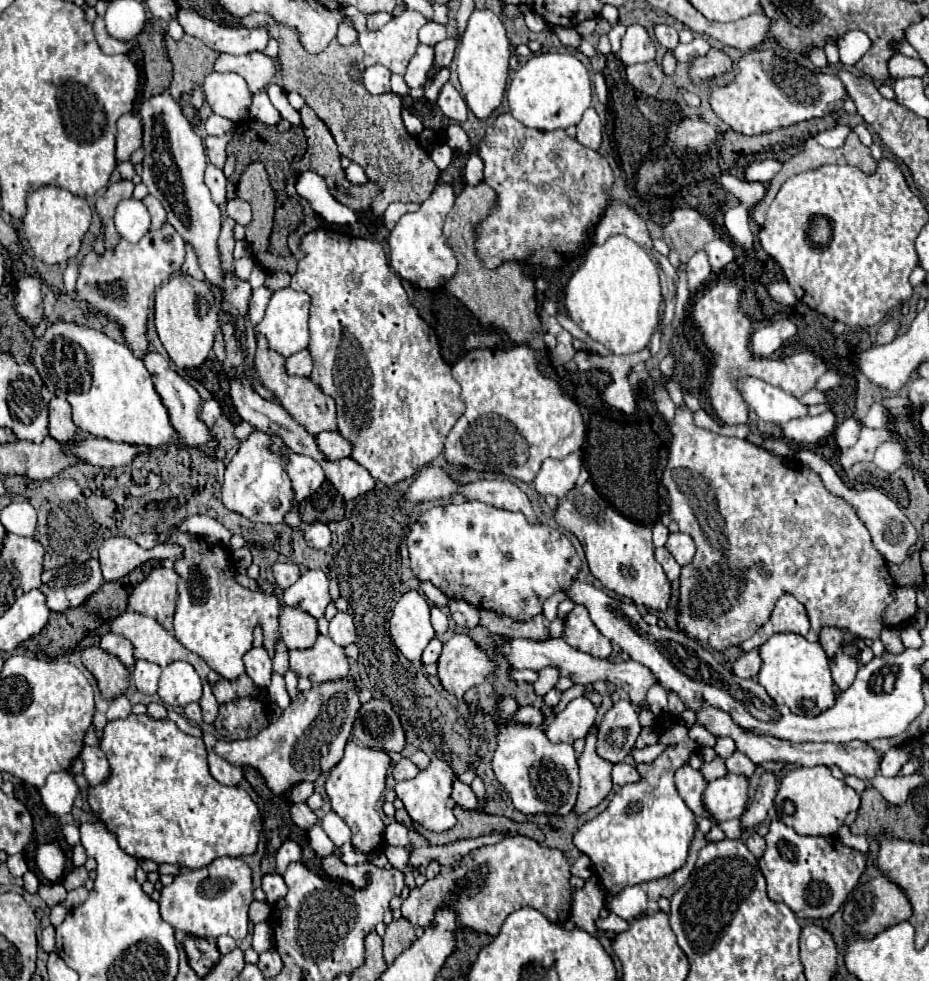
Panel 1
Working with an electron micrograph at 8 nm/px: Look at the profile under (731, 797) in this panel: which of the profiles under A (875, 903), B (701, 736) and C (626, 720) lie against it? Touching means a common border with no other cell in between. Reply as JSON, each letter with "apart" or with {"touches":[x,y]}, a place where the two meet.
{"A":"apart","B":"apart","C":"apart"}

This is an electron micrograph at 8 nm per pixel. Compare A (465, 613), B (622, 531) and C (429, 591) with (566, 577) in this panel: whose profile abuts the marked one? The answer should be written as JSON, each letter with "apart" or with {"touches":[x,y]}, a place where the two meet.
{"A":{"touches":[466,601]},"B":{"touches":[560,527]},"C":{"touches":[438,588]}}

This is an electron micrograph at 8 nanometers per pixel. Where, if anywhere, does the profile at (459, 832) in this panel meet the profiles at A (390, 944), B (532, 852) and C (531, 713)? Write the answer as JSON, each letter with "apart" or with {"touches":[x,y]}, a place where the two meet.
{"A":"apart","B":{"touches":[536,840]},"C":"apart"}

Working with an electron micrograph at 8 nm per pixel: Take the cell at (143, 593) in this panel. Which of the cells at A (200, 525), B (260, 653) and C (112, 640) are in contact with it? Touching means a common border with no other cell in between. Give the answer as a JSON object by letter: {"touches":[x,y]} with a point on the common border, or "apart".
{"A":"apart","B":"apart","C":"apart"}

